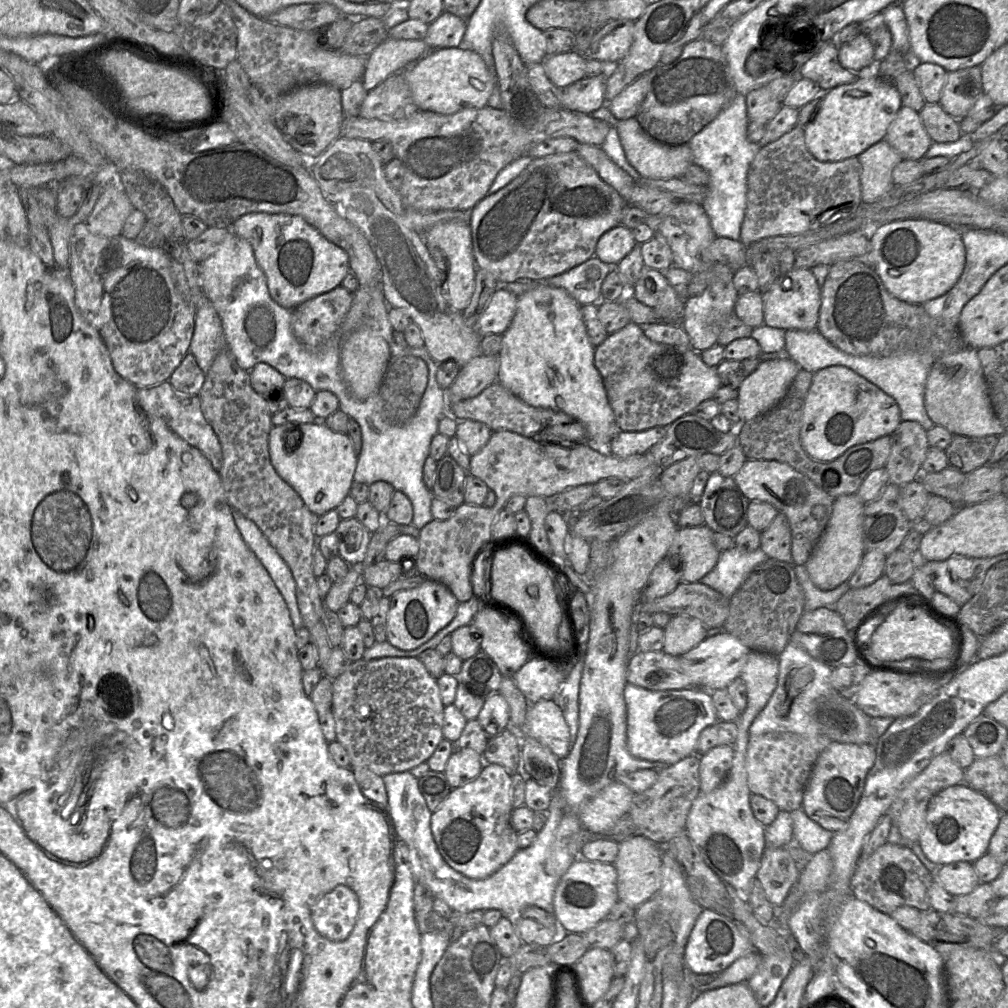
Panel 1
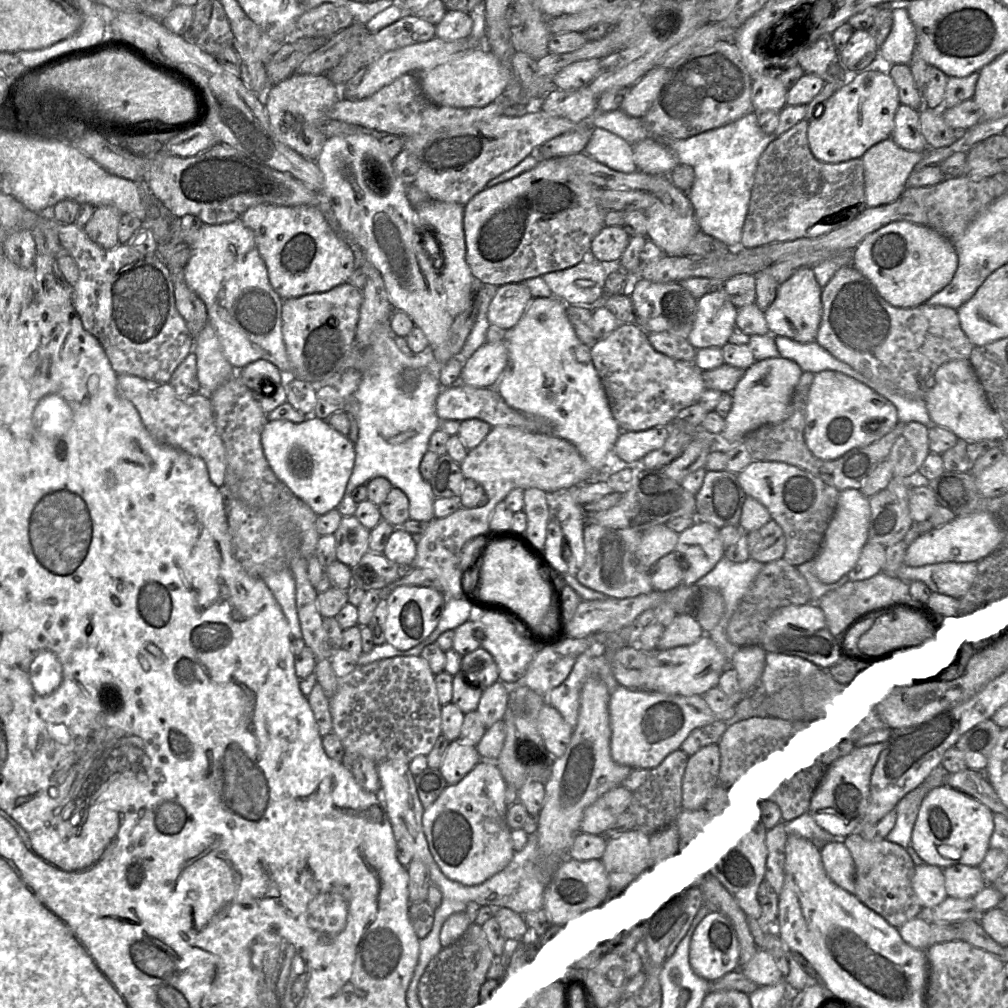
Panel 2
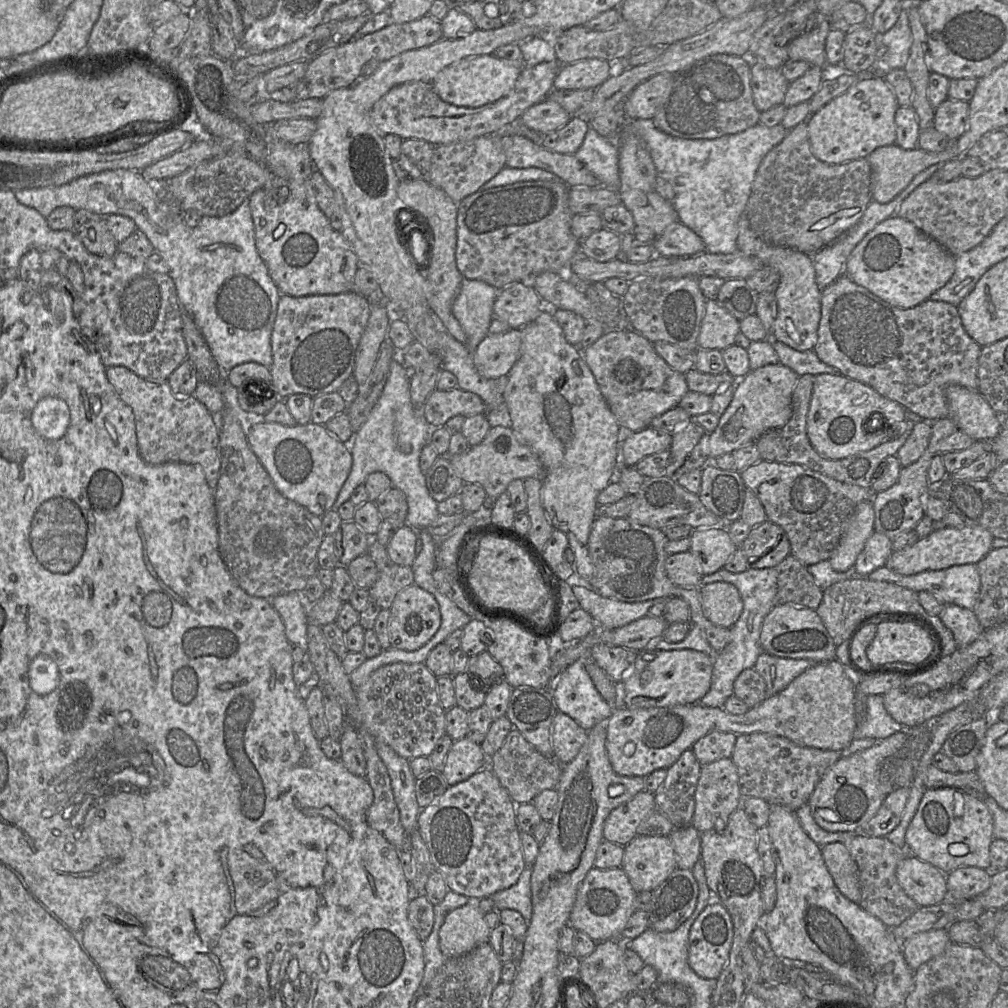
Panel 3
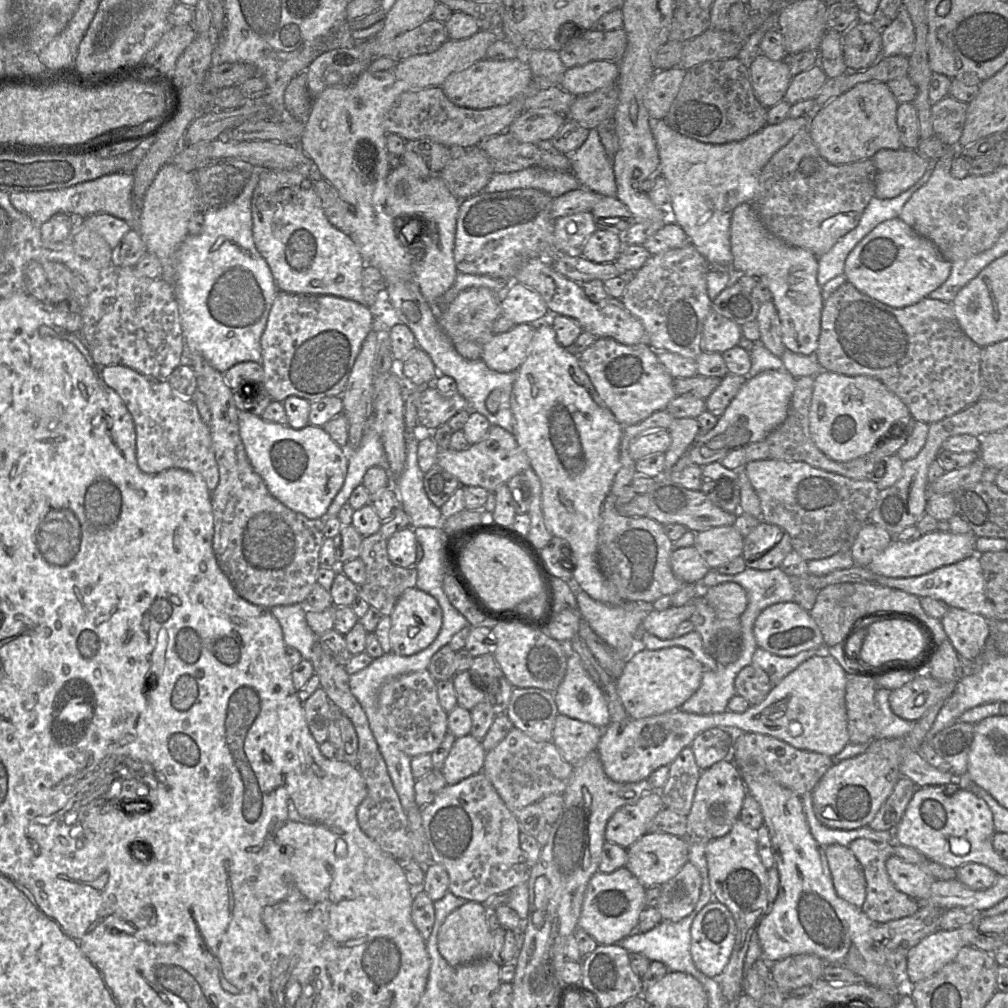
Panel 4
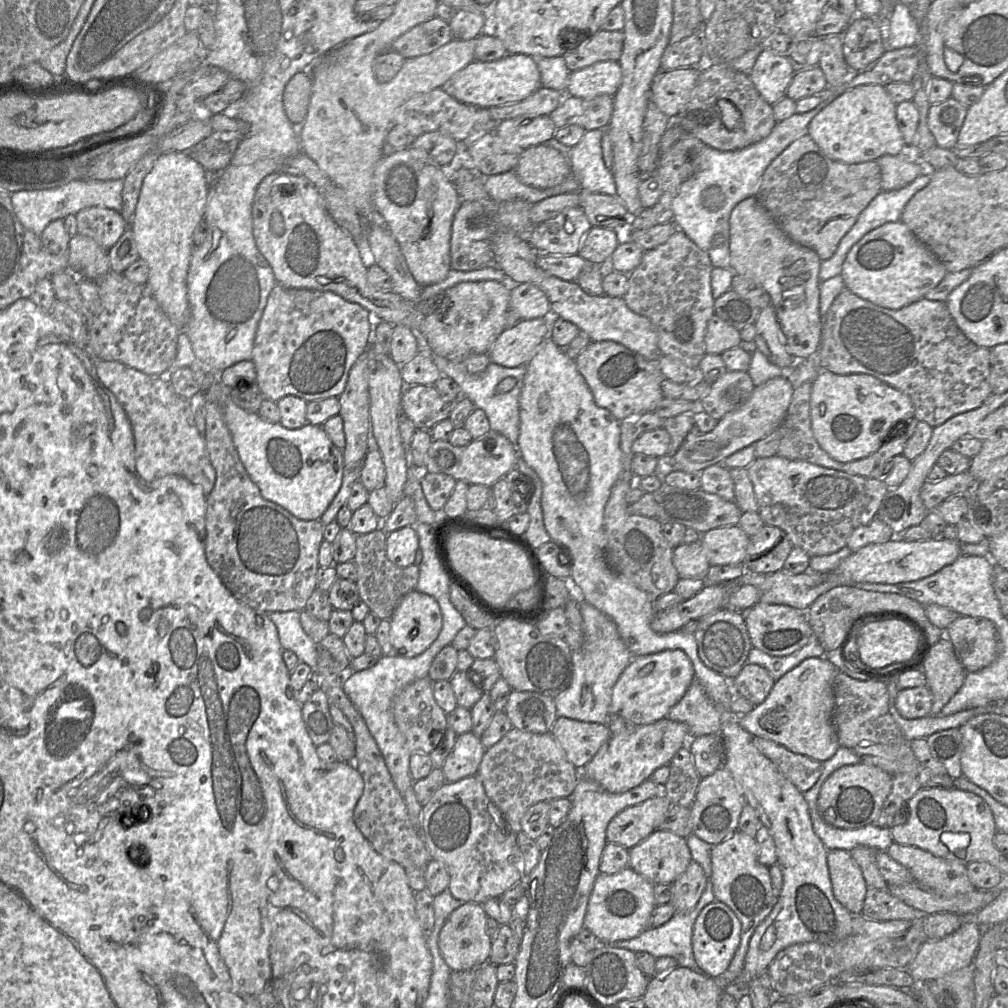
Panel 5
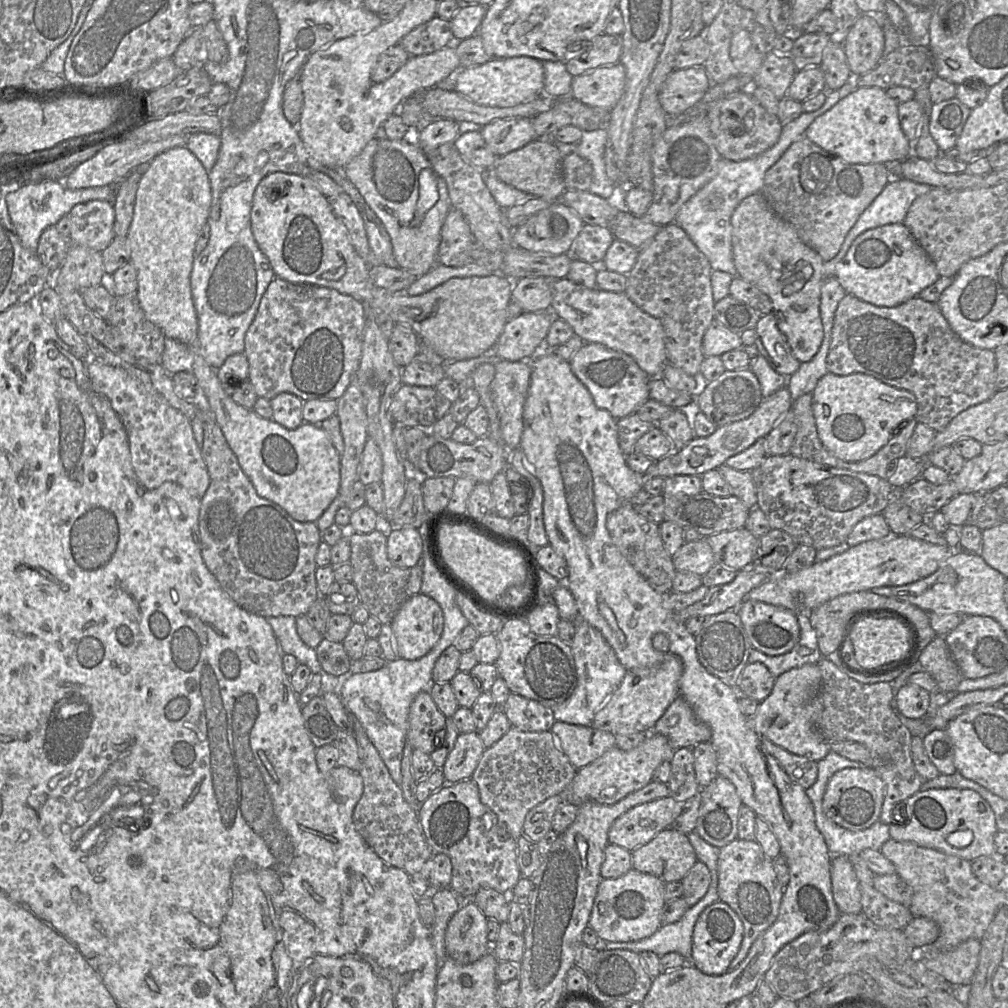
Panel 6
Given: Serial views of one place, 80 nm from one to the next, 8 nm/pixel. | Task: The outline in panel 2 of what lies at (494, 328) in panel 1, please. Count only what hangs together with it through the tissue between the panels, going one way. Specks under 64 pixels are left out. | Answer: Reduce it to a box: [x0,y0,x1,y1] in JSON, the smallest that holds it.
[488,282,532,332]

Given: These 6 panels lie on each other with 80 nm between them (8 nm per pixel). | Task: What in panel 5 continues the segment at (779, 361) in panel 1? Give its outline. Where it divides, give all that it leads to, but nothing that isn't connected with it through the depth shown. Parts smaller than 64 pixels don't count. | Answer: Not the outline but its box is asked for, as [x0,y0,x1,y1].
[665,376,794,472]

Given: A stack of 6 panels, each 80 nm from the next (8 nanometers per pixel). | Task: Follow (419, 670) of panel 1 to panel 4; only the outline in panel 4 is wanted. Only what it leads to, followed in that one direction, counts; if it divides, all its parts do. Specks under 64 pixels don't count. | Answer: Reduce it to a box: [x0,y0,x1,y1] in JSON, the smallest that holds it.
[378,669,448,758]

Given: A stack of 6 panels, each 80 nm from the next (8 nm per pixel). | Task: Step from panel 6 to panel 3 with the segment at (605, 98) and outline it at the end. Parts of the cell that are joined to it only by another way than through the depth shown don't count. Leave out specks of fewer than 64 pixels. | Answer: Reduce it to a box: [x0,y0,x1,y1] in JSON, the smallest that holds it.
[554,58,615,89]

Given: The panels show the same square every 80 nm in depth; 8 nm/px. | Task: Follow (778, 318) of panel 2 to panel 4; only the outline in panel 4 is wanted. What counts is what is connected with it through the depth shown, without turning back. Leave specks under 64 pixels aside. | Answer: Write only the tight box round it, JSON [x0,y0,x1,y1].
[730,202,824,356]

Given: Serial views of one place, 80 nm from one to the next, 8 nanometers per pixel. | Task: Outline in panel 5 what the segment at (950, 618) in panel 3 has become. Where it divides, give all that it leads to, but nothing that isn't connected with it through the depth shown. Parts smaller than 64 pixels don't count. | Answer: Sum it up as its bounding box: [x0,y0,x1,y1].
[945,616,998,672]

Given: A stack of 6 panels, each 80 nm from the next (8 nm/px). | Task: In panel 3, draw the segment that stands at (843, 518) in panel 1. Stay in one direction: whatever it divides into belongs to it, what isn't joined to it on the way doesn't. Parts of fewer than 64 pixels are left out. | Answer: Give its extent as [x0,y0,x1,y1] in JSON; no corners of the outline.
[828,500,874,572]

